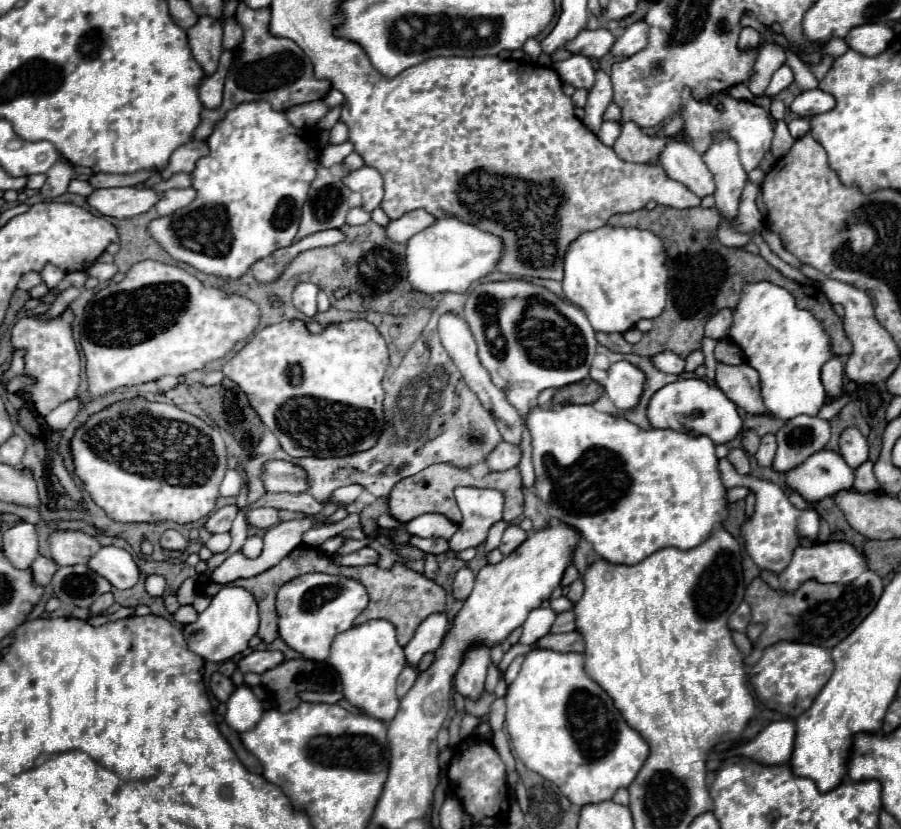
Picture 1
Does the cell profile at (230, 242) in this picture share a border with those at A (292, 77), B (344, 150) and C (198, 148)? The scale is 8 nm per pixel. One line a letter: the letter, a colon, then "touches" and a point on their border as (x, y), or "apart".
A: touches (238, 105)
B: touches (318, 156)
C: touches (202, 157)

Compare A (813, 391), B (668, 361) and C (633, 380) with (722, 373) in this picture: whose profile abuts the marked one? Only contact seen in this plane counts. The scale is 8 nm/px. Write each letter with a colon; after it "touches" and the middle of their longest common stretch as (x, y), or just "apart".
A: touches (759, 384)
B: apart
C: apart

